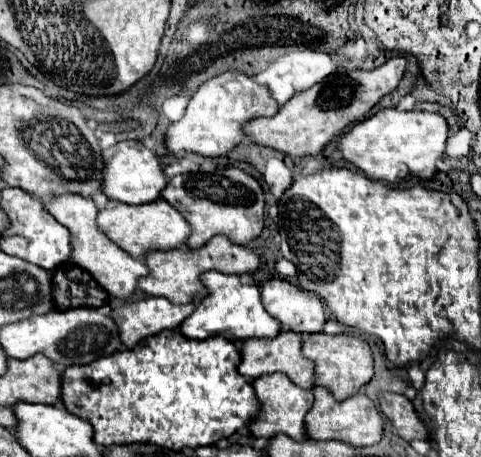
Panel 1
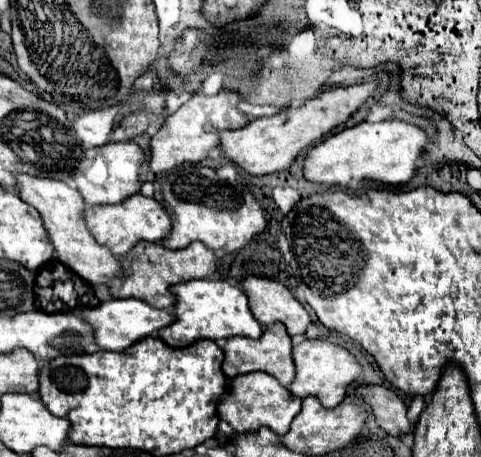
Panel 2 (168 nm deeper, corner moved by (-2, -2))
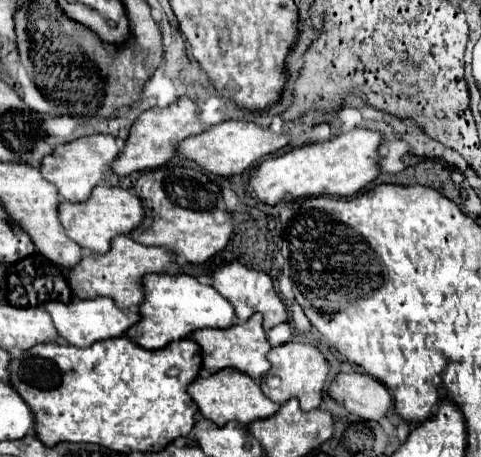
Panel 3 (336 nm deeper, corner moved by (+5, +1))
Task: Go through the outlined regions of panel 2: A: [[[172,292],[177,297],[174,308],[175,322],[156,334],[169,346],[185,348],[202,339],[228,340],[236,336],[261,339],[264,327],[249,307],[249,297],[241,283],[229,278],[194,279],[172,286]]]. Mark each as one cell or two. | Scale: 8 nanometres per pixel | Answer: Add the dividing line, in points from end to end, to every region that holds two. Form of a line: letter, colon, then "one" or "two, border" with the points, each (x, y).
A: one

